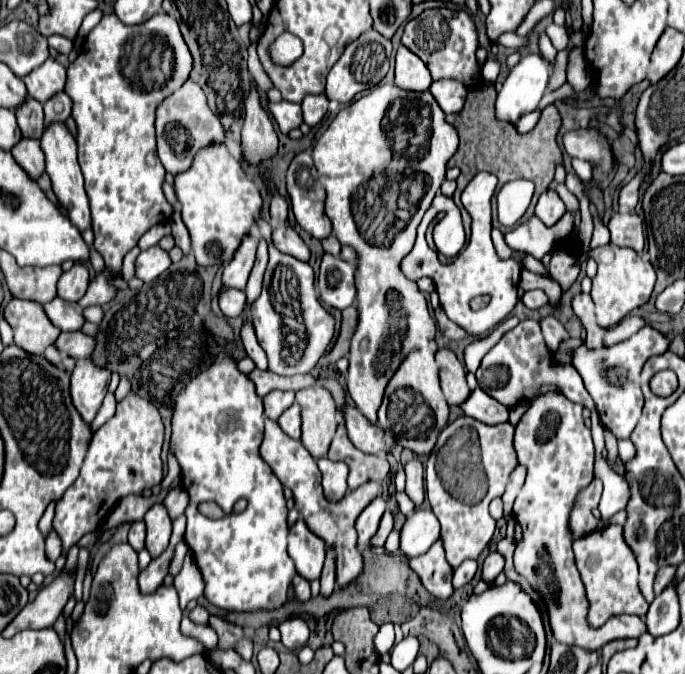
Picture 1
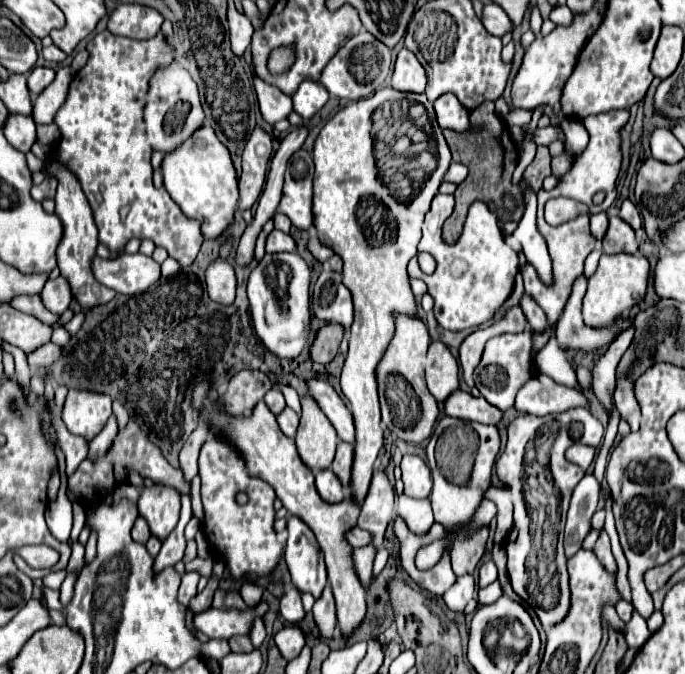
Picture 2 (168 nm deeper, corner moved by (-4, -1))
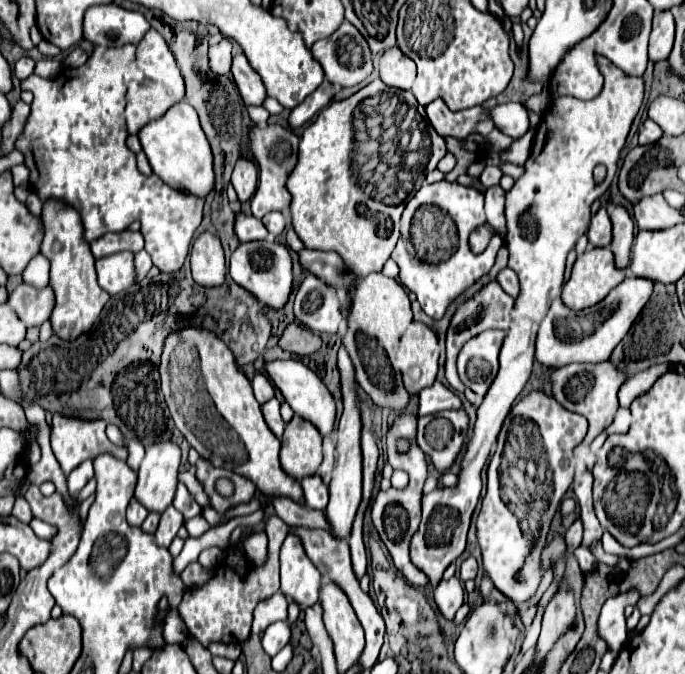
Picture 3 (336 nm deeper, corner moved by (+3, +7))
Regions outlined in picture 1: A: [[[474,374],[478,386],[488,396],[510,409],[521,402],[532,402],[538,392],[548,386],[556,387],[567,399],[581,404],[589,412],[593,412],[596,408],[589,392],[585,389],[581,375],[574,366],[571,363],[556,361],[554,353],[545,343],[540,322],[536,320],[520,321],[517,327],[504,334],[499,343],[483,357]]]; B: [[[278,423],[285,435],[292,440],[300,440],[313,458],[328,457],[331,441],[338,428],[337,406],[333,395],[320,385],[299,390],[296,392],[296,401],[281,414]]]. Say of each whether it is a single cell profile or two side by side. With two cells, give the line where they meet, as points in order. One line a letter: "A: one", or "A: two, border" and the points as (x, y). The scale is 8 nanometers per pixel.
A: one
B: two, border (296, 401), (300, 408), (300, 439)

